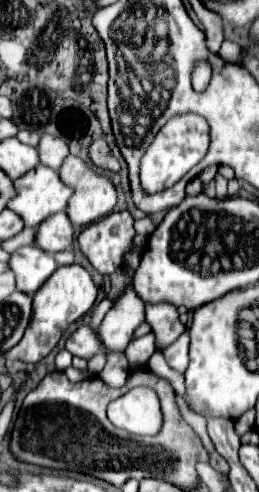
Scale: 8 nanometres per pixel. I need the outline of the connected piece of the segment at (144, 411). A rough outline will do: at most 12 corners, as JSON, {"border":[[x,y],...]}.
{"border":[[133,388],[107,406],[109,420],[131,434],[161,428],[159,398]]}

